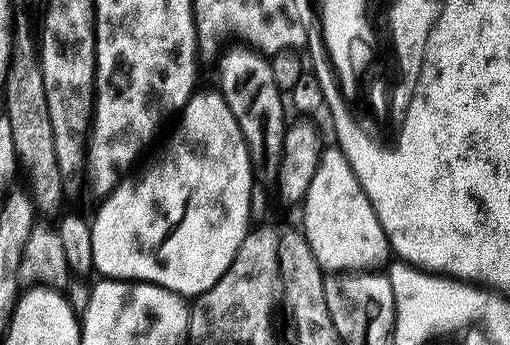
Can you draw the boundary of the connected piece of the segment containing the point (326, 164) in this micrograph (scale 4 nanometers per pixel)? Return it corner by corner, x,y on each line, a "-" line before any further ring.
325,147
320,154
318,170
314,170
314,178
310,182
310,190
304,195
304,237
312,251
312,259
328,274
337,272
362,272
376,270
387,265
390,260
390,247
386,234
378,222
378,214
364,192
364,187
358,182
346,154
339,147

